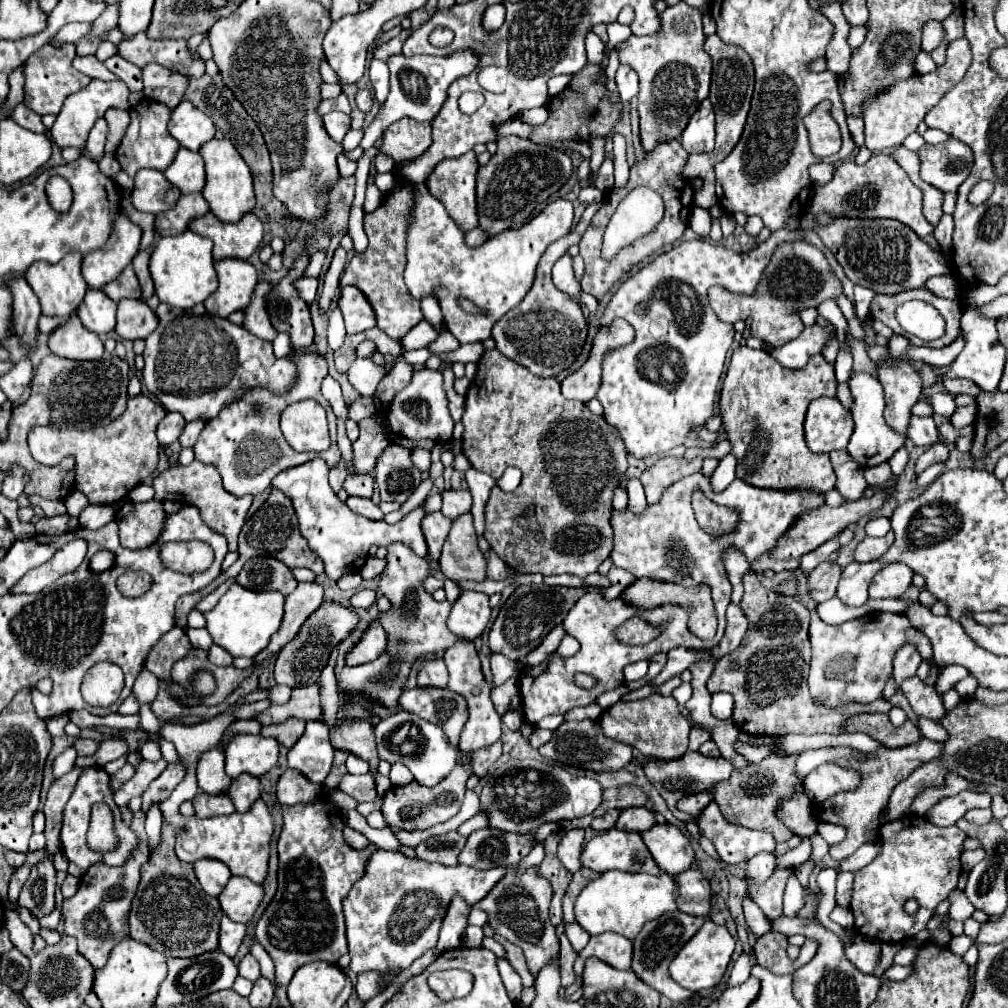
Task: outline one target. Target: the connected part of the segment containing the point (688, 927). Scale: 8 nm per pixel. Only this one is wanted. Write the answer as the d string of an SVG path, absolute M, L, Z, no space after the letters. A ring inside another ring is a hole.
M681 910L665 912L663 916L659 916L659 926L663 926L663 928L657 926L657 920L649 920L643 926L643 930L637 934L637 938L633 940L633 972L637 974L637 978L673 1002L687 1001L691 992L685 990L683 986L675 984L671 980L667 968L669 968L669 962L677 956L677 952L685 946L685 942L691 936L695 936L695 932L703 926L705 920L707 920L705 916L691 916L691 914L685 914Z

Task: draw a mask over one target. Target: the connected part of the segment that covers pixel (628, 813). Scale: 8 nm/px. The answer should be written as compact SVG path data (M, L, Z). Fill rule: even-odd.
M625 808L615 824L619 830L631 830L631 832L643 832L649 830L655 824L653 812L647 808Z

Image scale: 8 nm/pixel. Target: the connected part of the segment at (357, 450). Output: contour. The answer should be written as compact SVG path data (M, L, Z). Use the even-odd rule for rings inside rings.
M373 417L359 422L359 437L353 442L353 462L360 474L373 474L379 454L389 446L380 425Z

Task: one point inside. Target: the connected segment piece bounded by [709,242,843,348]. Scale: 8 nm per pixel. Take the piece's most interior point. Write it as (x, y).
(798, 277)

